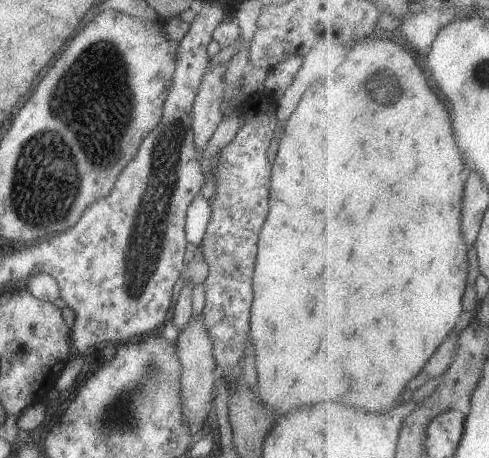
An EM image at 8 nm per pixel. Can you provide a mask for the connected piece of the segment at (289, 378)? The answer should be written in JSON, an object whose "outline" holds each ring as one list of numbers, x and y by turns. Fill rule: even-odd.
{"outline":[[375,34,361,39,351,47,337,53,329,60,321,61,321,66,318,75,312,81,312,85,303,95,303,99,296,104,296,110,288,117,287,125,284,132,279,138,278,152,276,158,271,166,271,180,269,192,269,212,266,220,262,225,262,230,259,234,257,242,257,255,255,260,255,271,253,274,253,291,254,300,252,301,250,324,249,324,249,338,254,342,254,354,256,354,256,372,258,374,258,392,255,392,257,398,266,404,270,410,280,416,294,412,299,412,298,408,304,409,304,406,310,404,318,404,318,402,346,402,350,406,360,406,358,411,367,412,390,412,394,406,398,404,400,396,406,392,410,380,414,380,420,372,424,371,426,364,432,360,432,357,441,350,443,344,449,339,452,334,457,332,460,327,460,318,464,314,464,294,467,292,469,286,468,274,470,274,470,260,468,260,468,242,464,236,464,207,466,198,467,175,469,174,469,167,463,160,463,152,458,146,456,140,456,131,454,130,455,121,452,122,452,114,446,108,446,104,442,102,442,98,434,92,434,88,430,86,428,76,424,74,420,62,416,60,416,56,404,48,402,44,394,42,394,40,380,40,380,36]]}

